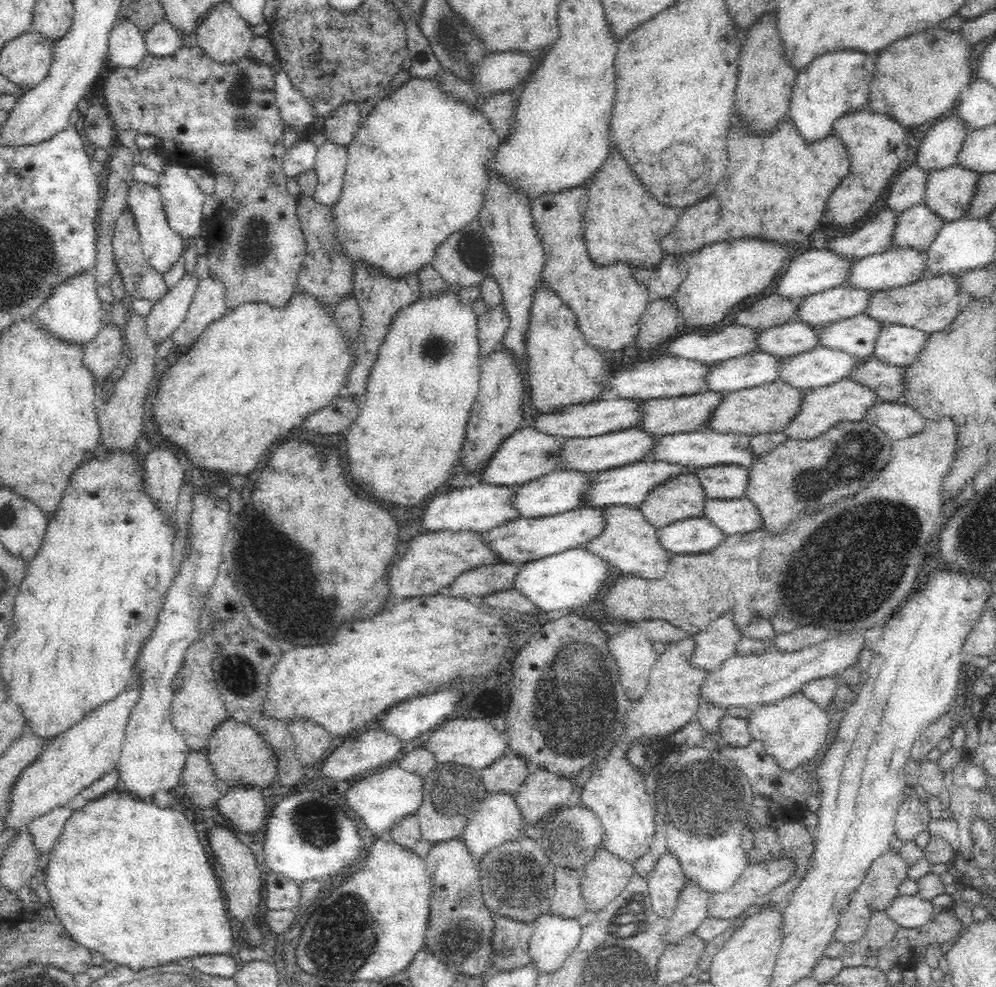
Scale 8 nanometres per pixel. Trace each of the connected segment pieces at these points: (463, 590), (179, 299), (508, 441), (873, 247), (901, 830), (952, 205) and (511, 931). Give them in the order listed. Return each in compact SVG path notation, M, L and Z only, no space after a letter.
M510 562L481 566L463 572L448 588L454 597L479 600L490 593L514 589L518 571L519 567Z
M185 274L168 296L144 314L145 334L156 346L172 335L184 320L198 282L195 274Z
M523 426L505 438L505 441L494 453L493 458L485 466L478 482L517 487L556 469L564 469L561 454L566 441L566 436L554 436L548 432L540 432L534 426Z
M886 206L876 216L866 219L854 232L832 238L826 248L858 259L878 254L891 246L899 214L897 210Z
M908 795L896 814L895 835L905 843L916 839L924 830L928 831L932 817L926 800L922 796Z
M959 163L929 171L923 202L945 222L956 220L971 207L980 175Z
M493 915L495 922L492 948L494 970L513 971L531 964L529 940L532 924L518 922L508 917Z

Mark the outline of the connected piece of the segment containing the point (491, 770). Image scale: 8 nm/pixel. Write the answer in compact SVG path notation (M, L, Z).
M509 750L502 758L498 758L492 766L478 772L482 791L490 796L508 794L516 797L522 784L531 774L531 767Z

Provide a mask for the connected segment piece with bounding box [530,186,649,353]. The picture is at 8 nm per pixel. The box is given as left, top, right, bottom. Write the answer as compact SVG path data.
M584 186L548 193L531 202L532 227L544 249L544 269L539 286L558 296L576 315L585 343L602 353L614 352L624 349L638 337L640 319L649 304L649 293L632 277L632 269L626 264L597 268L588 257L582 228L587 204Z

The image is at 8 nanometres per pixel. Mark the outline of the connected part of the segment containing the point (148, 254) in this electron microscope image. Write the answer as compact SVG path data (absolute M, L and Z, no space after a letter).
M132 180L130 184L126 184L126 194L124 195L126 195L126 207L128 207L130 215L134 217L134 224L138 229L146 263L158 272L166 273L174 264L182 261L180 258L184 250L183 240L168 227L159 190L146 183Z

